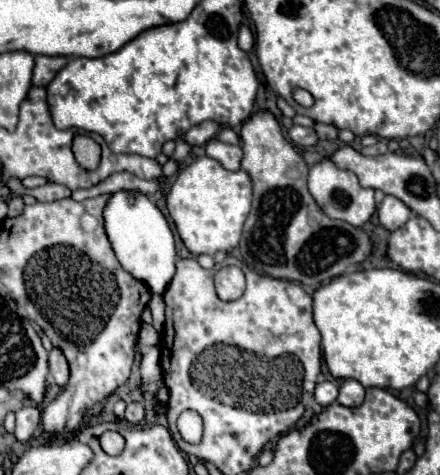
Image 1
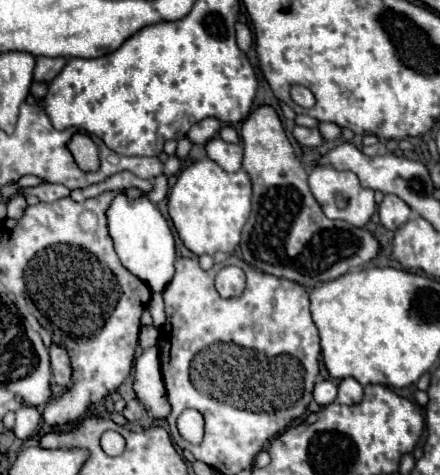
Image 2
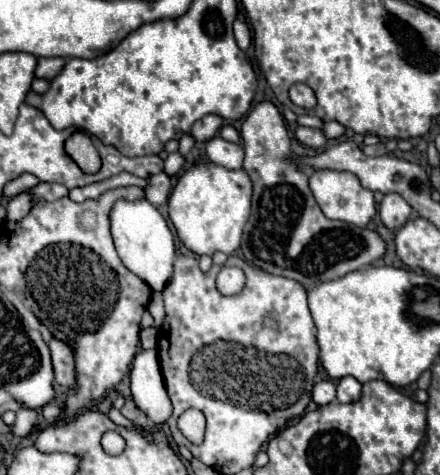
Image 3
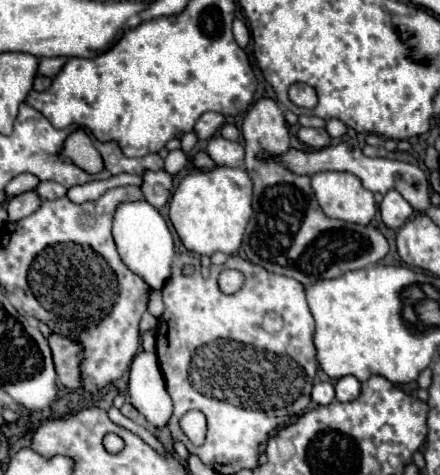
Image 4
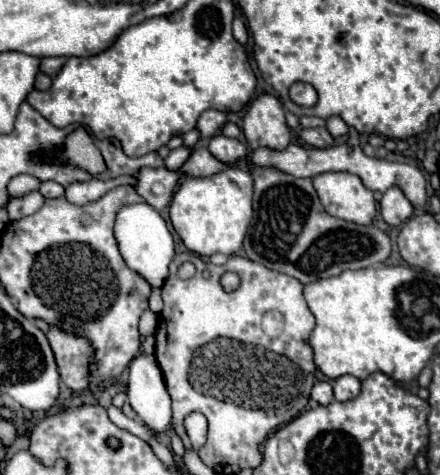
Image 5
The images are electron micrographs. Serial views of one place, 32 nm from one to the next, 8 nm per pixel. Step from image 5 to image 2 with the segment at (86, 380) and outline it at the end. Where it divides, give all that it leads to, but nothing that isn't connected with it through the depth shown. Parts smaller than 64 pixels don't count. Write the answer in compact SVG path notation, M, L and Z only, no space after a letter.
M52 342L50 346L50 364L52 364L52 376L54 382L60 386L70 386L72 384L72 364L70 356L64 346Z

